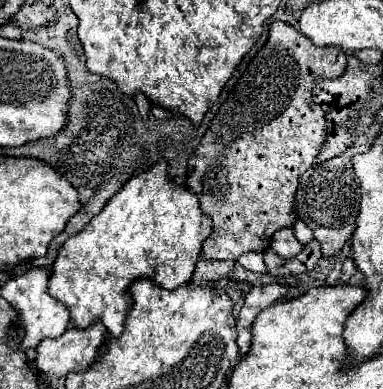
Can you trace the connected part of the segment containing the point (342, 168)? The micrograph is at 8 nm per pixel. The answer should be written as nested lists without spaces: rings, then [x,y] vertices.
[[[355,146],[345,150],[343,154],[313,164],[299,180],[299,188],[295,194],[295,212],[299,220],[303,220],[311,230],[315,240],[321,244],[323,258],[337,258],[341,248],[351,240],[351,234],[357,226],[357,214],[361,204],[361,186],[351,166],[351,154]]]

